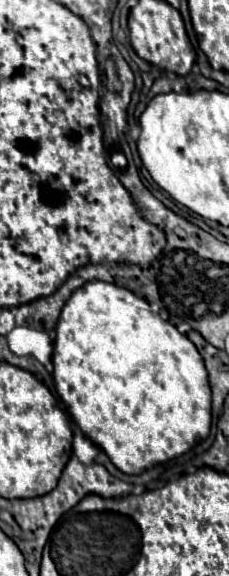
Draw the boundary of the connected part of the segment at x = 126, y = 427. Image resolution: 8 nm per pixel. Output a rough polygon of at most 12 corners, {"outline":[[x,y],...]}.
{"outline":[[85,282],[55,332],[55,390],[121,472],[207,438],[185,334]]}

